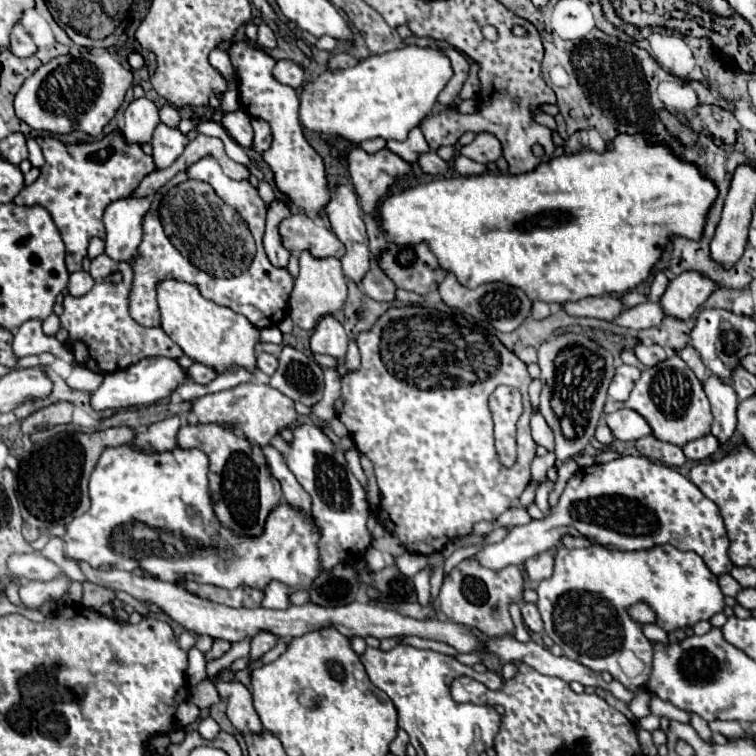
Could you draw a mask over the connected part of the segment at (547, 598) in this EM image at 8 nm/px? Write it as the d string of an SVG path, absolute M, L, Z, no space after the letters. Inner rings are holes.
M592 545L592 547L588 547L588 549L566 549L566 547L558 547L558 553L556 553L556 563L554 563L554 573L552 573L552 577L550 579L544 579L540 585L538 585L538 611L540 611L540 615L542 615L542 621L544 621L544 633L556 643L556 645L560 645L562 647L562 651L564 651L564 655L568 657L568 659L572 659L572 661L578 661L578 663L582 663L584 667L588 667L588 669L594 669L596 673L602 673L602 671L608 671L616 681L620 681L622 685L626 685L626 689L638 689L640 685L644 685L646 681L648 681L648 677L650 677L650 665L652 665L652 655L654 655L654 643L644 635L644 627L638 623L638 621L634 621L630 615L628 615L628 609L632 607L632 605L636 605L636 603L646 603L654 613L656 613L656 625L658 627L662 627L666 633L672 633L672 631L676 631L676 629L686 629L686 627L694 627L698 621L704 621L704 619L710 619L712 615L716 615L716 613L720 613L722 609L724 609L724 595L722 595L722 591L720 591L720 587L718 587L718 577L714 575L714 573L710 573L710 569L704 565L704 561L702 561L702 557L698 557L694 551L678 551L676 547L672 547L672 545L658 545L658 547L654 547L654 549L646 549L646 551L620 551L620 549L610 549L610 547L604 547L604 545ZM624 651L632 651L642 663L644 663L644 669L636 675L636 677L630 677L626 671L624 671L624 667L620 665L620 657L622 657L622 653Z

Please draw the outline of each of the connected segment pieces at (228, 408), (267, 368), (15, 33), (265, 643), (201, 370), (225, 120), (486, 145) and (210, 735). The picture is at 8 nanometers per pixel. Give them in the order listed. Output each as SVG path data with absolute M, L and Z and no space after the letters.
M242 383L234 389L204 395L192 401L192 415L200 423L230 423L236 429L240 429L252 443L264 447L270 443L270 439L282 431L286 425L294 425L298 421L298 413L294 409L294 401L280 393L278 389L264 385L264 383Z
M258 353L256 367L260 371L264 371L266 375L272 375L276 371L276 367L278 367L278 359L274 355L268 355L268 353Z
M18 23L14 25L12 33L10 33L10 47L8 47L16 57L30 57L36 53L36 45L32 41L32 37L24 31L24 27Z
M266 631L256 633L256 635L252 637L252 641L250 641L250 647L252 647L250 655L252 655L252 659L258 659L262 653L270 651L272 647L276 647L278 639L280 639L280 637L274 637L274 633L266 633Z
M194 363L190 369L188 369L188 379L196 381L196 383L210 383L212 379L216 379L220 373L216 369L210 369L208 365L198 365Z
M242 109L222 111L222 125L236 143L240 143L242 147L252 145L254 131L252 131L252 125L250 125L250 117Z
M478 133L470 145L462 147L460 153L472 161L490 163L490 161L498 161L498 157L502 155L502 145L492 133Z
M206 715L206 717L202 717L200 723L198 723L198 731L200 731L200 735L202 735L204 739L214 739L214 737L218 735L220 727L218 727L218 723L216 723L210 715Z

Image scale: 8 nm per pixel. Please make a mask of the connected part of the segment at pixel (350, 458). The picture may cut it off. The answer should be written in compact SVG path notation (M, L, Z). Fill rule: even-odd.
M355 447L350 448L345 452L345 457L346 461L348 461L350 471L352 471L352 474L356 477L361 486L366 489L368 486L368 480L361 467L359 452Z

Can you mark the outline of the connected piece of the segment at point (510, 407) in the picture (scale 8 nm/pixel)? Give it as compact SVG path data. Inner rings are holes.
M500 385L490 395L490 411L494 417L494 437L500 461L506 467L512 467L516 461L516 421L522 415L518 389Z

